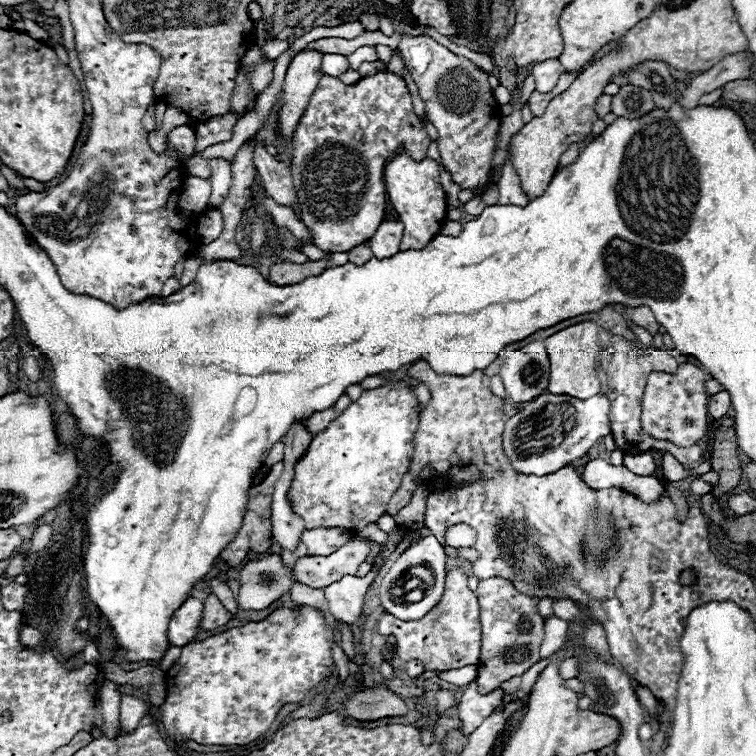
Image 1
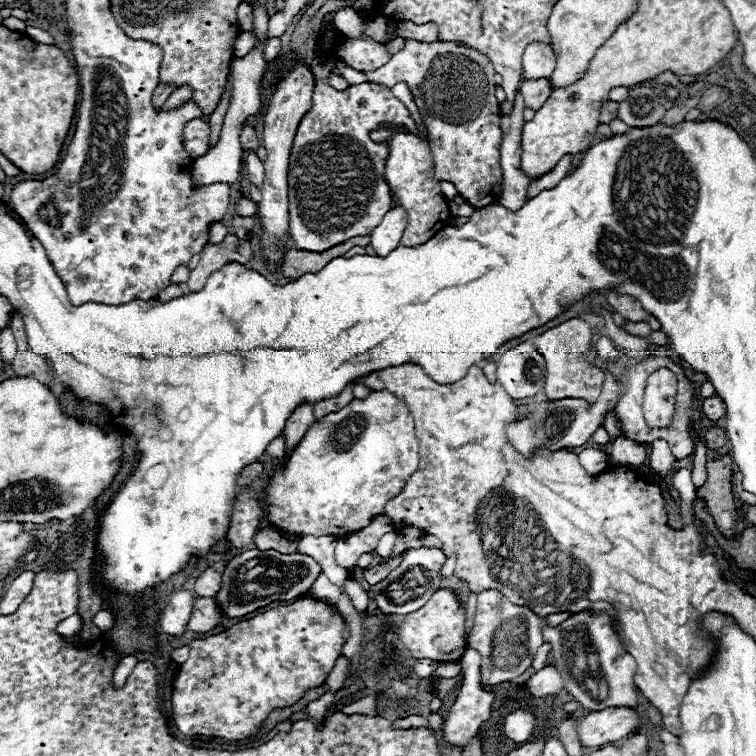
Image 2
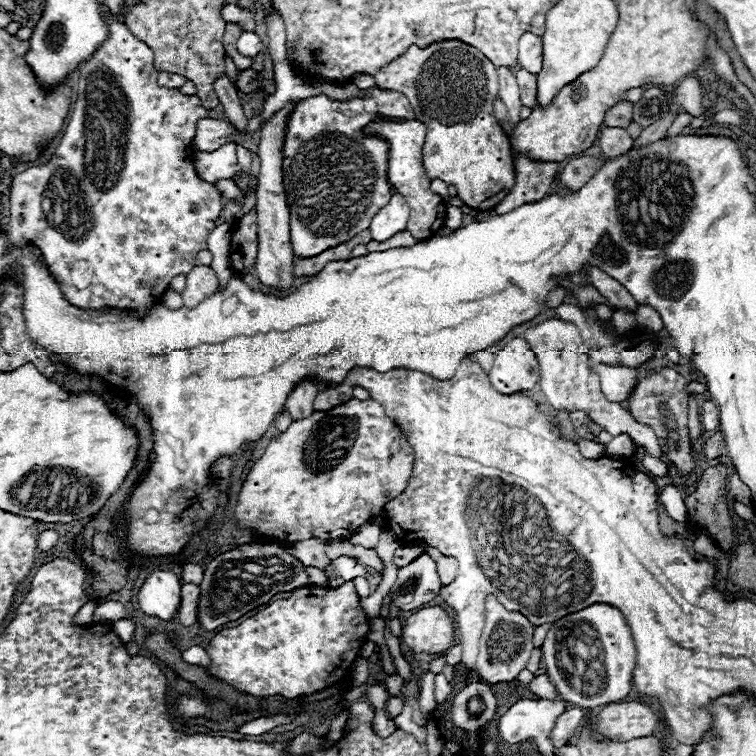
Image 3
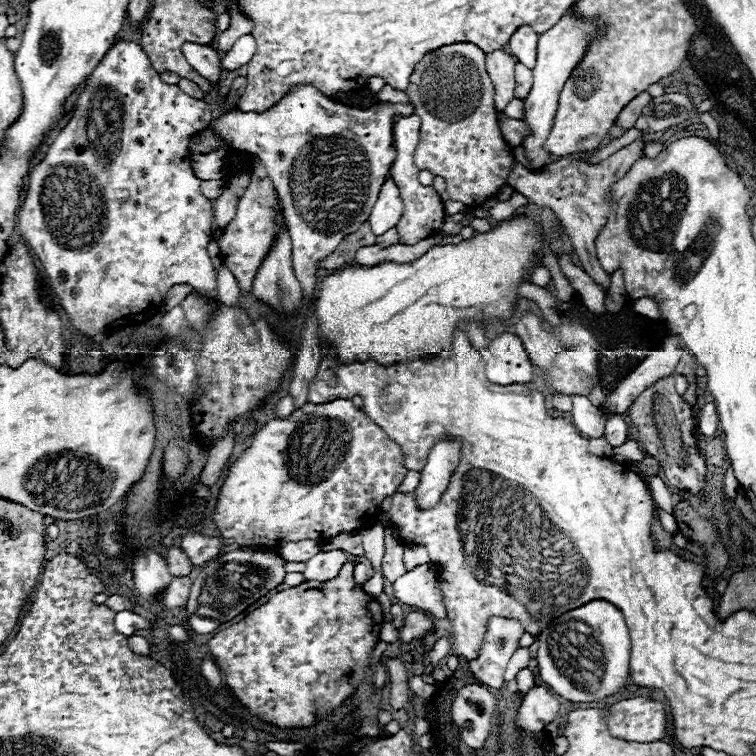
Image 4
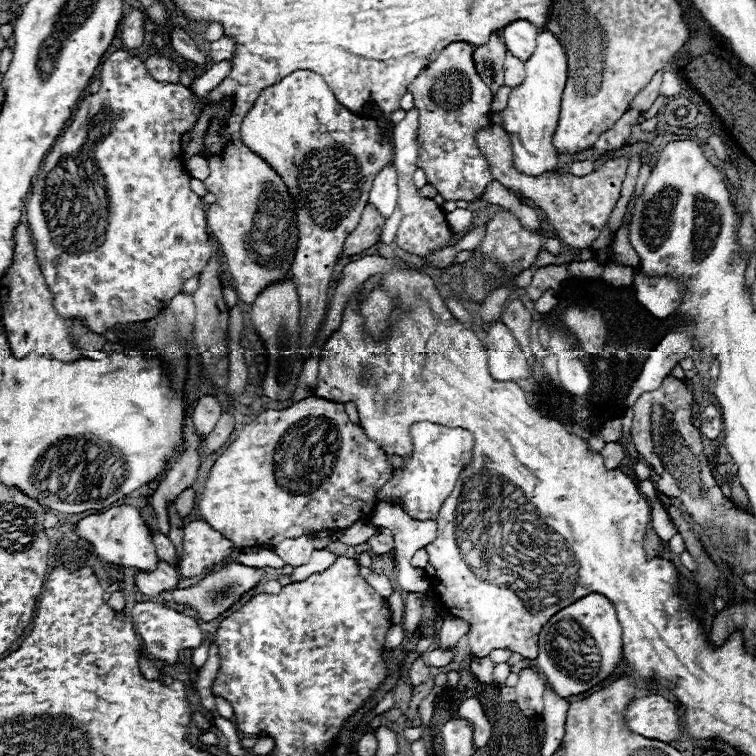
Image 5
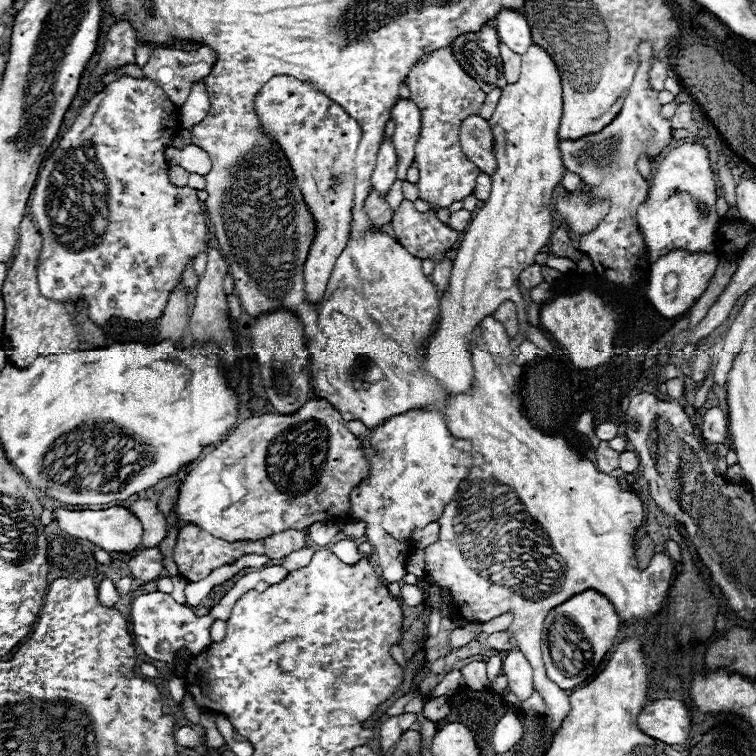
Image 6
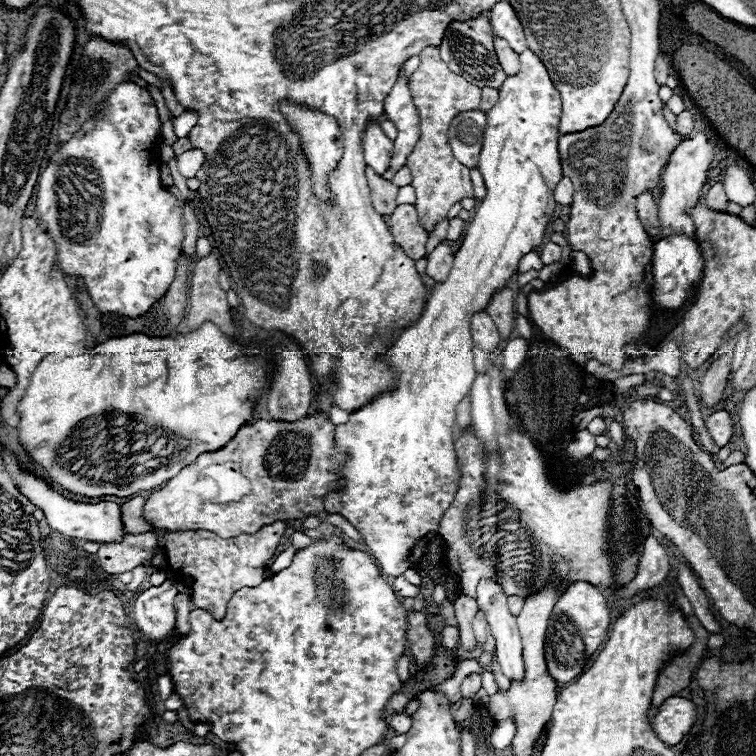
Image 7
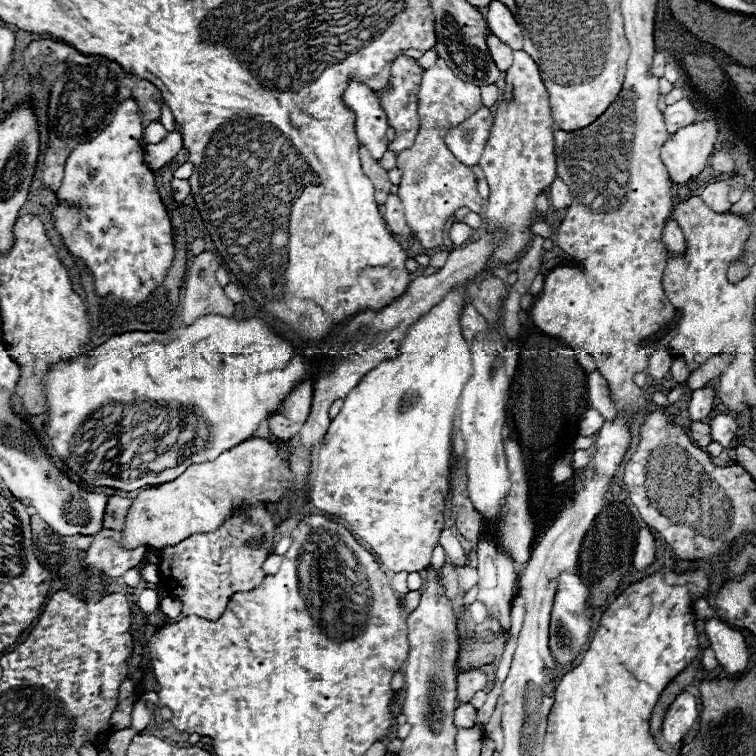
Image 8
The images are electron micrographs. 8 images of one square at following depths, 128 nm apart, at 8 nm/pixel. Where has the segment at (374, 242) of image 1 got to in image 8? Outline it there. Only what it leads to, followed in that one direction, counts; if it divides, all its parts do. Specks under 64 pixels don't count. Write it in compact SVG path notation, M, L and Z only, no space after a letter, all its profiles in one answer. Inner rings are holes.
M350 80L344 94L344 104L354 112L354 128L362 146L370 150L370 154L380 160L388 150L386 140L386 114L380 108L378 96L360 80Z

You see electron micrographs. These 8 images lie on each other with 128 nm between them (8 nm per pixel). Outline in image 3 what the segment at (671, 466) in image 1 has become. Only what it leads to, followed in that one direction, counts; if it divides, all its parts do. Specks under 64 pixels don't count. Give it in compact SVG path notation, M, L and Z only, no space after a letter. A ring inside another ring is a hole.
M556 318L544 320L544 322L536 324L534 328L528 328L522 338L528 342L528 346L538 356L540 386L542 386L542 392L552 408L556 408L556 410L584 410L592 416L592 420L598 426L608 430L612 436L624 432L624 434L632 436L632 440L638 446L646 446L650 456L660 458L662 450L658 446L658 438L656 438L654 430L650 426L636 422L618 402L608 402L604 398L604 394L600 392L598 374L586 366L584 358L578 358L578 356L584 356L586 350L582 344L580 330L572 322L564 322L564 320L556 320Z

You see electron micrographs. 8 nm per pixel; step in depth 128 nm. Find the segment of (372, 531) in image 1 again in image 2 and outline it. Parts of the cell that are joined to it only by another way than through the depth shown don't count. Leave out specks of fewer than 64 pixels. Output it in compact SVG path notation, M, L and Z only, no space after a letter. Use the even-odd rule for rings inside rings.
M388 532L388 534L384 534L384 536L380 538L380 542L378 542L378 546L376 546L376 552L378 552L382 558L386 558L386 556L392 554L394 544L396 544L396 534L394 534L394 532Z

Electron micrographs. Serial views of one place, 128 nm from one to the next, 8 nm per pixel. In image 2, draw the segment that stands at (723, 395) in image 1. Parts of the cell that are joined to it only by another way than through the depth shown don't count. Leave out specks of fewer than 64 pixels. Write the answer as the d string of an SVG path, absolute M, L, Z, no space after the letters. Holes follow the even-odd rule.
M712 396L712 398L706 398L702 402L702 412L708 420L712 422L718 422L722 416L724 416L724 402L720 402L718 396Z

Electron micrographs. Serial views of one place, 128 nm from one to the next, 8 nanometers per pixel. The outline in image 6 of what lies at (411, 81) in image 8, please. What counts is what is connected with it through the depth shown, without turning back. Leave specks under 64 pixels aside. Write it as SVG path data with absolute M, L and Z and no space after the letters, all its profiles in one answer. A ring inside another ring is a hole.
M398 98L390 114L392 114L392 120L396 122L396 132L392 136L392 144L398 154L396 174L400 180L404 180L406 170L414 160L414 146L420 136L420 110L412 100Z

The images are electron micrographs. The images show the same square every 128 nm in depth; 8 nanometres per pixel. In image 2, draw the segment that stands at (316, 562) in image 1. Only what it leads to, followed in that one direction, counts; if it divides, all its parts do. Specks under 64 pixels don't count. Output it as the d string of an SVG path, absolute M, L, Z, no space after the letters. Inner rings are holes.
M384 514L376 516L364 530L358 530L356 534L348 534L346 538L338 540L336 562L340 566L344 566L346 570L352 568L362 554L372 552L376 548L382 534L392 532L392 530L394 530L394 526L388 516L384 516ZM246 550L234 556L222 572L222 586L214 596L224 618L240 618L256 608L268 606L272 600L292 600L310 590L320 574L320 566L304 554L280 554L276 550Z

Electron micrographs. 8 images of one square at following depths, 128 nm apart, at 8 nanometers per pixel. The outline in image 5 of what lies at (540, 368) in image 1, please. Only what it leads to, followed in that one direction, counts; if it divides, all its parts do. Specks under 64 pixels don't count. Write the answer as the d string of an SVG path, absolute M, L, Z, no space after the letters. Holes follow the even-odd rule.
M502 322L490 326L486 336L486 354L492 378L516 380L528 376L526 356L516 344L512 332Z

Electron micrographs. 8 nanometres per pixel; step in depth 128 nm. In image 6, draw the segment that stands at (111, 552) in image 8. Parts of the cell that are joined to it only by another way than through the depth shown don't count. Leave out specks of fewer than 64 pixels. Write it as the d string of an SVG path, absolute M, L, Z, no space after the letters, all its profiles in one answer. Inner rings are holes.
M140 548L140 550L130 552L130 554L116 552L116 554L112 554L112 558L124 562L130 568L130 572L134 574L134 578L138 578L142 582L156 580L164 568L162 554L158 548Z

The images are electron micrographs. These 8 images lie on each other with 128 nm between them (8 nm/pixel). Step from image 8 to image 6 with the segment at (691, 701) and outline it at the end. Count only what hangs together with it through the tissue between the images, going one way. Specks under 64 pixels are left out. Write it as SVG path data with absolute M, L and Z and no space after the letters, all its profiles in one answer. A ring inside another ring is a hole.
M654 700L638 714L638 728L664 744L682 744L690 734L690 714L680 700Z

